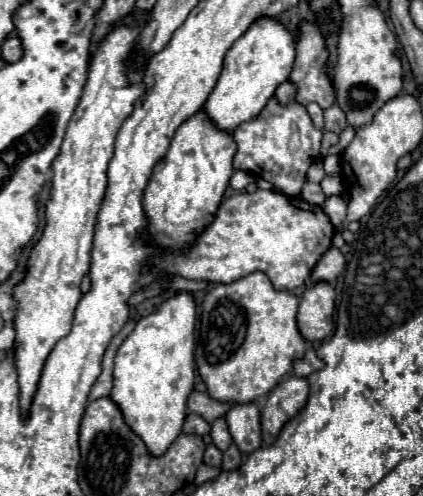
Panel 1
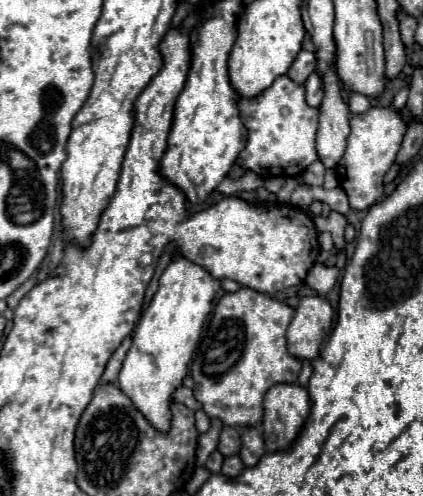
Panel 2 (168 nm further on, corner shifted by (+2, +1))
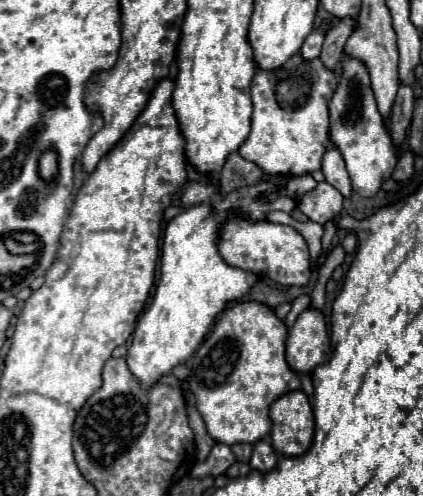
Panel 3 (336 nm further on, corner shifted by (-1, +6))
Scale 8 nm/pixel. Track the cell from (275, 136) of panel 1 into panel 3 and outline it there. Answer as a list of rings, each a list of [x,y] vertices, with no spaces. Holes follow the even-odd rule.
[[[299,52],[293,54],[279,70],[267,72],[257,70],[253,84],[251,84],[251,100],[253,100],[253,118],[251,118],[251,132],[247,140],[241,144],[239,154],[255,162],[263,172],[267,174],[293,174],[293,176],[305,176],[321,168],[323,154],[329,146],[329,110],[327,104],[331,100],[331,94],[337,86],[337,80],[329,68],[319,58],[305,60]]]

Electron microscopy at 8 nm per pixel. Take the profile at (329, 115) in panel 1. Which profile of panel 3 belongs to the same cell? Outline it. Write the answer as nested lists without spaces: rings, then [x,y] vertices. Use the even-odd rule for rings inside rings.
[[[331,148],[325,152],[323,156],[323,174],[325,174],[325,180],[337,188],[345,198],[351,196],[351,180],[349,180],[349,174],[347,174],[347,168],[345,168],[345,162],[339,154],[337,148]]]

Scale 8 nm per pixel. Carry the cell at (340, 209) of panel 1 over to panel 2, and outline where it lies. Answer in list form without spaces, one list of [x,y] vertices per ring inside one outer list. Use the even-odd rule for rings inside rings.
[[[330,211],[330,215],[326,217],[316,217],[314,225],[320,233],[328,231],[336,243],[338,249],[344,249],[344,229],[346,229],[346,215],[338,213],[338,211]]]

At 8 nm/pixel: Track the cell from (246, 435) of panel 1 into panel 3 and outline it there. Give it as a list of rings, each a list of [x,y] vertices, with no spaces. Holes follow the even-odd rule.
[[[261,440],[261,442],[257,442],[255,448],[253,448],[253,456],[251,456],[251,462],[249,462],[249,464],[251,464],[253,470],[271,472],[271,470],[275,468],[277,460],[279,460],[279,456],[277,456],[277,452],[271,448],[271,444],[265,442],[265,440]]]

